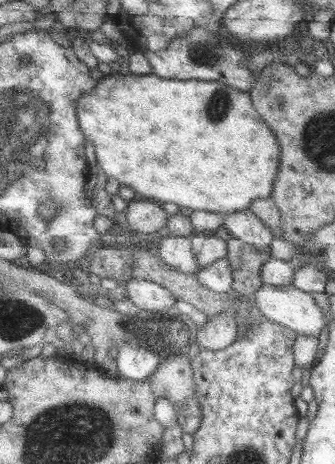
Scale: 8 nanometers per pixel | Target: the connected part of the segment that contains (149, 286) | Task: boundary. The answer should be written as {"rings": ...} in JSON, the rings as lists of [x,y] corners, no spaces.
{"rings":[[[131,279],[127,283],[126,295],[133,300],[139,310],[155,311],[172,315],[176,312],[176,304],[179,299],[171,290],[163,284],[148,279]]]}

